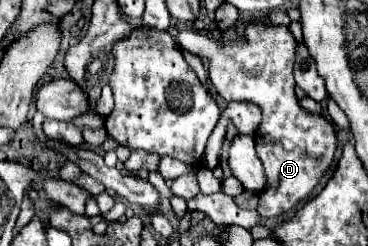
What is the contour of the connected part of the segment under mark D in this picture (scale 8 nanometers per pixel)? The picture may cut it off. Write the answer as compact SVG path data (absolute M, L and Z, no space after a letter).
M250 24L246 28L246 38L228 46L206 38L196 30L180 30L176 42L190 54L210 58L210 80L226 102L254 102L262 110L262 122L254 134L256 152L268 178L266 190L258 196L260 216L278 216L308 198L312 188L332 164L336 138L334 126L324 116L298 106L298 98L292 88L296 40L290 30L284 26Z

